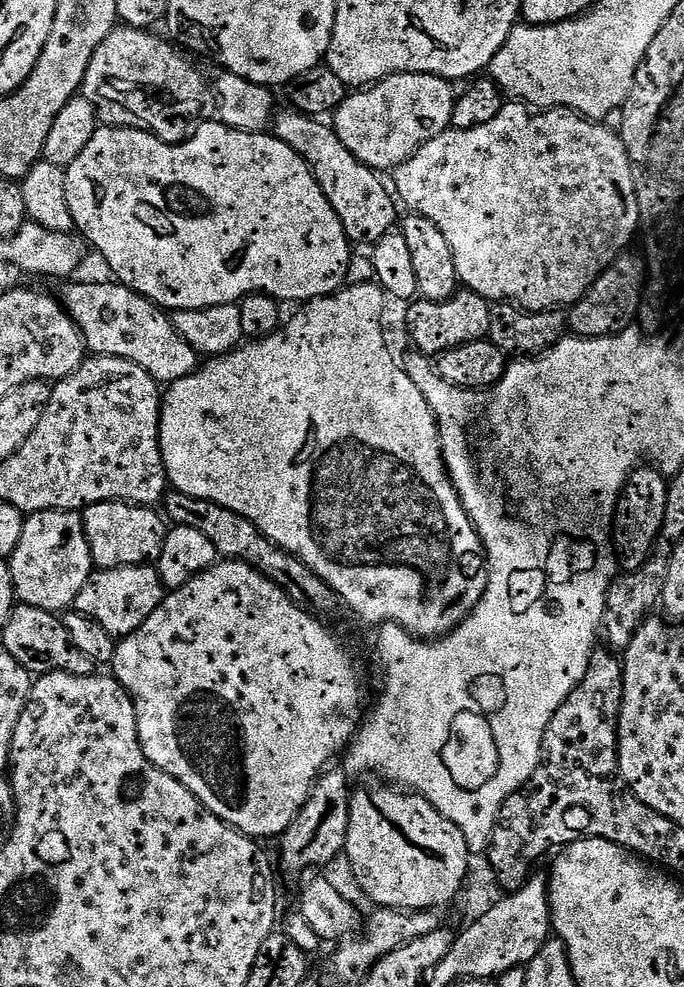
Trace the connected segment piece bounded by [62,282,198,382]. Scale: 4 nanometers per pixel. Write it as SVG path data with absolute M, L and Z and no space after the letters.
M111 282L106 285L82 285L73 283L72 289L65 296L62 296L62 303L72 320L80 328L84 336L84 342L97 357L111 358L114 360L129 360L132 364L137 364L142 370L146 370L149 376L157 382L175 382L190 376L197 371L198 353L195 348L191 348L188 343L181 338L177 332L175 323L171 319L167 320L165 313L158 310L157 305L147 300L145 296L138 295L132 289L124 287L119 282Z

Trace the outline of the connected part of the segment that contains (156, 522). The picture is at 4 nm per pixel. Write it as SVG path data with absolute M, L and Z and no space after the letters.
M127 502L91 505L83 513L82 530L88 535L93 565L100 570L132 570L132 567L135 569L159 561L160 552L164 549L166 520L156 511L152 506Z

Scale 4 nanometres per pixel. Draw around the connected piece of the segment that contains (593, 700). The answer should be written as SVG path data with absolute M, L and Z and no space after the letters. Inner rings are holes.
M606 644L593 647L588 663L587 674L578 688L569 693L563 707L556 712L556 718L544 732L545 747L542 758L542 772L529 780L526 792L530 796L526 799L526 806L538 810L551 810L552 794L556 804L556 794L562 794L562 780L623 780L619 766L619 755L616 752L616 724L613 723L619 715L619 708L624 698L624 675L621 659L615 655L613 649ZM577 712L594 712L596 718L590 722L598 722L602 716L604 724L585 725L589 718L575 718Z

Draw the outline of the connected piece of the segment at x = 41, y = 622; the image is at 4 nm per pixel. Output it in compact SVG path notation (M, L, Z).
M17 607L7 627L2 630L2 646L30 674L65 672L71 676L93 675L91 658L72 641L67 626L60 619L57 613L41 608Z

